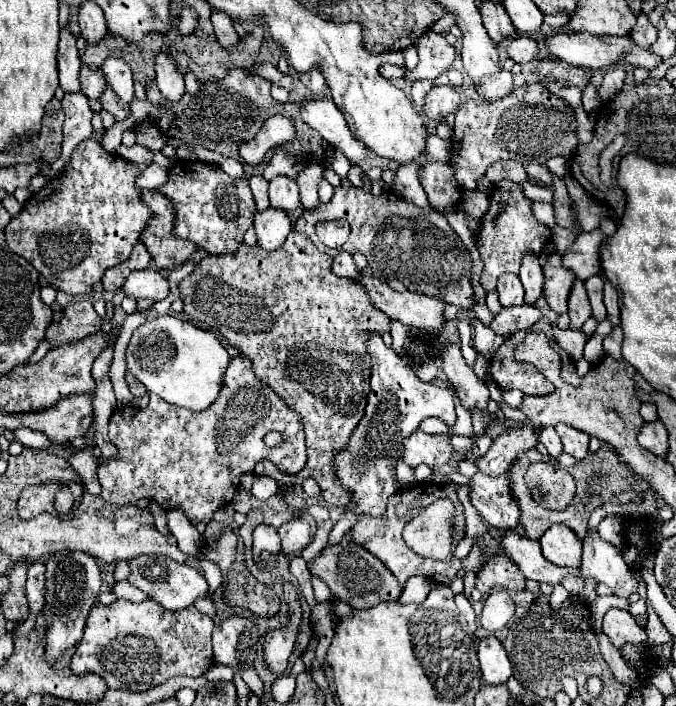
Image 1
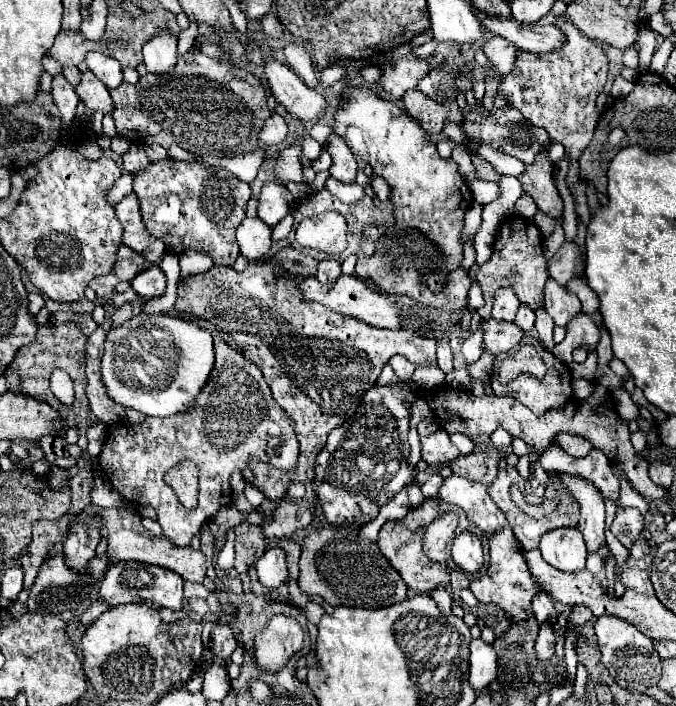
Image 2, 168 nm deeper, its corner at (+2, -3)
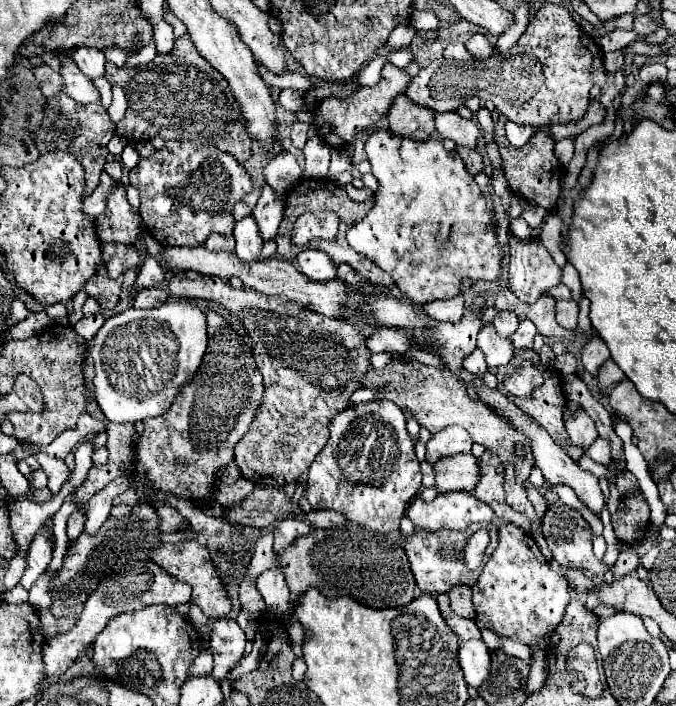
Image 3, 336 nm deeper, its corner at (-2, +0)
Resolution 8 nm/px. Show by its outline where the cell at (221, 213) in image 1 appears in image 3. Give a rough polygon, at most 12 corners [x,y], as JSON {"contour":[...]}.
{"contour":[[168,140],[128,182],[162,246],[232,236],[252,178],[216,146]]}

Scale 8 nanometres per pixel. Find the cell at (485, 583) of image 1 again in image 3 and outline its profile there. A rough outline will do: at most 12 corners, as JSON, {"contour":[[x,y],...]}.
{"contour":[[502,524],[476,624],[534,646],[570,602],[530,534]]}

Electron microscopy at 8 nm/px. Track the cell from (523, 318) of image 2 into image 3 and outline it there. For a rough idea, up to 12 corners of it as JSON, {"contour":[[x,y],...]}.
{"contour":[[526,318],[512,334],[516,350],[530,348],[536,330]]}

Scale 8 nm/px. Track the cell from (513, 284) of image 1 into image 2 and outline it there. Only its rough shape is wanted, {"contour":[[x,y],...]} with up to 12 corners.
{"contour":[[498,289],[494,321],[514,321],[518,299],[512,289]]}

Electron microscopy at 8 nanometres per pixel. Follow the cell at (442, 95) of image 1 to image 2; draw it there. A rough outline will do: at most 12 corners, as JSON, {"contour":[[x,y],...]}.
{"contour":[[406,91],[404,111],[426,133],[442,133],[448,121],[444,103]]}

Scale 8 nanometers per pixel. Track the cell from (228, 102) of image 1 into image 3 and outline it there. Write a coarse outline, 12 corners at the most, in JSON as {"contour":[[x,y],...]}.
{"contour":[[176,38],[146,66],[106,64],[126,140],[252,156],[226,78]]}

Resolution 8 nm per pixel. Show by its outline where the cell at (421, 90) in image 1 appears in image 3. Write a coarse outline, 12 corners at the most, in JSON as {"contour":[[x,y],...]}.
{"contour":[[546,2],[502,56],[436,58],[406,94],[490,100],[524,126],[576,124],[604,52]]}

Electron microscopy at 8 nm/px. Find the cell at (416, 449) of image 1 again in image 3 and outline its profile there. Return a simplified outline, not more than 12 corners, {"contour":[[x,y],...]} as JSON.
{"contour":[[448,426],[426,442],[426,460],[470,452],[462,426]]}

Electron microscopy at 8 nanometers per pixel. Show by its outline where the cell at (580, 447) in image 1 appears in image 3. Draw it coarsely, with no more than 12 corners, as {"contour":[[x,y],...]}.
{"contour":[[584,410],[566,420],[566,432],[584,452],[596,442],[598,432]]}

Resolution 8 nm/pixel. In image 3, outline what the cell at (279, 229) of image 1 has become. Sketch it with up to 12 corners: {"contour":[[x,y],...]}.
{"contour":[[252,216],[234,228],[236,256],[242,262],[260,258],[264,240]]}

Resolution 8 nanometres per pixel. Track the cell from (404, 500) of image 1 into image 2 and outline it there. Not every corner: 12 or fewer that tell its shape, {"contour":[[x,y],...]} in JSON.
{"contour":[[426,499],[384,523],[378,547],[416,593],[450,585],[452,563],[422,551],[424,531],[456,507]]}

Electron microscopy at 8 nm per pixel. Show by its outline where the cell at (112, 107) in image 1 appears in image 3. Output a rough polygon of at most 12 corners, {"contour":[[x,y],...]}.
{"contour":[[62,60],[60,70],[66,94],[80,104],[100,100],[96,84],[74,66]]}

